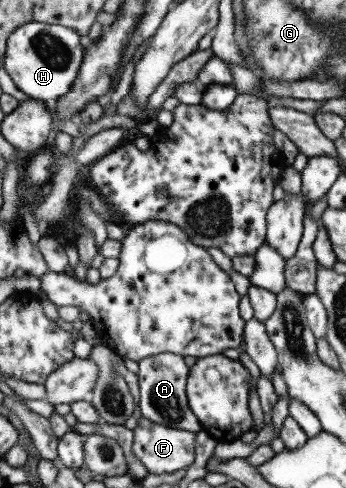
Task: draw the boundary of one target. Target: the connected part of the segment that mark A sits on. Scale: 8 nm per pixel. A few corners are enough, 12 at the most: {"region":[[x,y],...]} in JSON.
{"region":[[183,357],[138,362],[140,416],[196,433]]}

